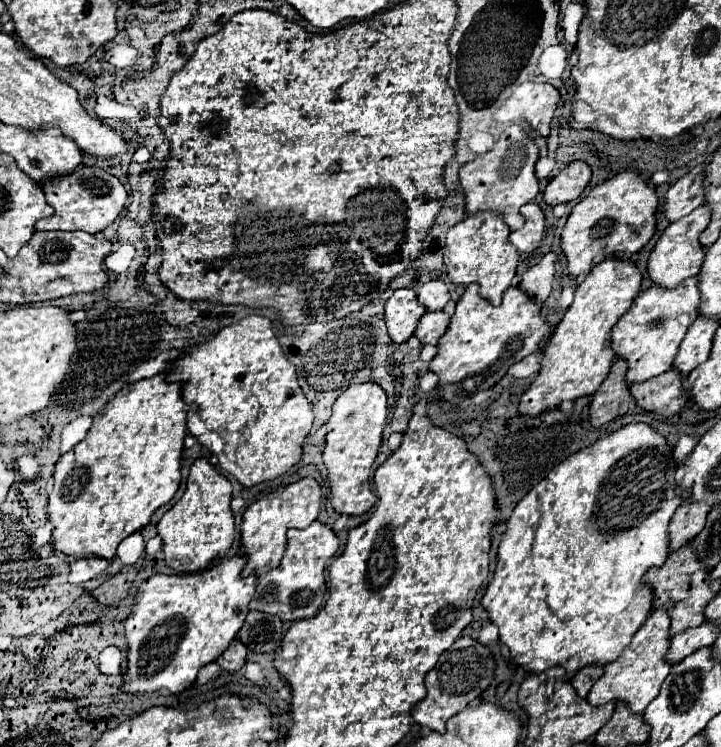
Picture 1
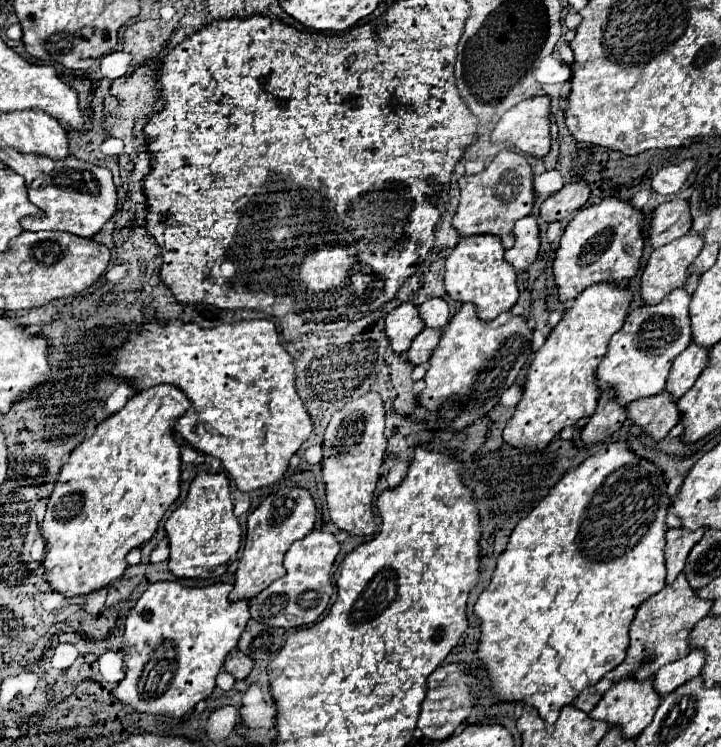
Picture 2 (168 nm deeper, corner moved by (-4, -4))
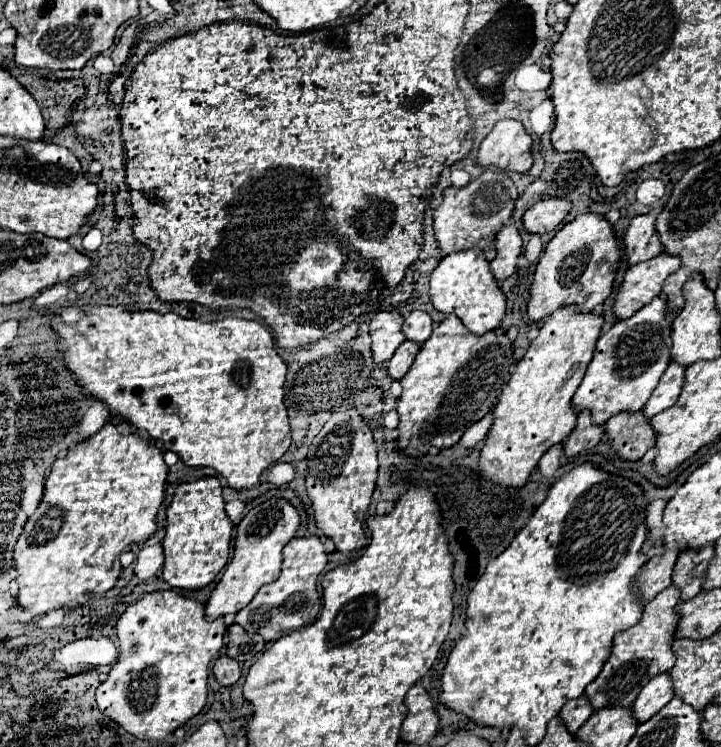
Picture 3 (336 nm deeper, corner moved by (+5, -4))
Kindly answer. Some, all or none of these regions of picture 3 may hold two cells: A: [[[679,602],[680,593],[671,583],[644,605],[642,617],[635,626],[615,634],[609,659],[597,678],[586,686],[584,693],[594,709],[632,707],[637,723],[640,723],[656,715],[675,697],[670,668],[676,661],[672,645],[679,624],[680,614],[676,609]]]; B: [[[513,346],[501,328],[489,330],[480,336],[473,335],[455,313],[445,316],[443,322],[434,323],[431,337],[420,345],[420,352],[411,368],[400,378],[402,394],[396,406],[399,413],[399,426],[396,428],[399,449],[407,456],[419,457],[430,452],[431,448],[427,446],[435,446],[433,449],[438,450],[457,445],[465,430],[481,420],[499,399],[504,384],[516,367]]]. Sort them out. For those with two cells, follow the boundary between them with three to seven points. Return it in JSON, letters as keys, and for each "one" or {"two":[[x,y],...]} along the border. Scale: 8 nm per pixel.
{"A":{"two":[[669,671],[663,670],[655,674],[638,691],[631,704],[632,706]]},"B":"one"}

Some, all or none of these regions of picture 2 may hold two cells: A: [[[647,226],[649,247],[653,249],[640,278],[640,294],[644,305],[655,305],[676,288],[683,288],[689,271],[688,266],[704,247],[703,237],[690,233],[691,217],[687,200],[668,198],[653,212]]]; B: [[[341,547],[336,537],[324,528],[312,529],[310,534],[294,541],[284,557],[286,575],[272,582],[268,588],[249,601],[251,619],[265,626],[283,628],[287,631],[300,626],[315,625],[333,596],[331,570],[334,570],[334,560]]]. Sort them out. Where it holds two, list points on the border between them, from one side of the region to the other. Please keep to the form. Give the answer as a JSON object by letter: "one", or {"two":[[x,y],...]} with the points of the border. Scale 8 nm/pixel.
{"A":{"two":[[689,231],[666,245],[653,249]]},"B":"one"}

